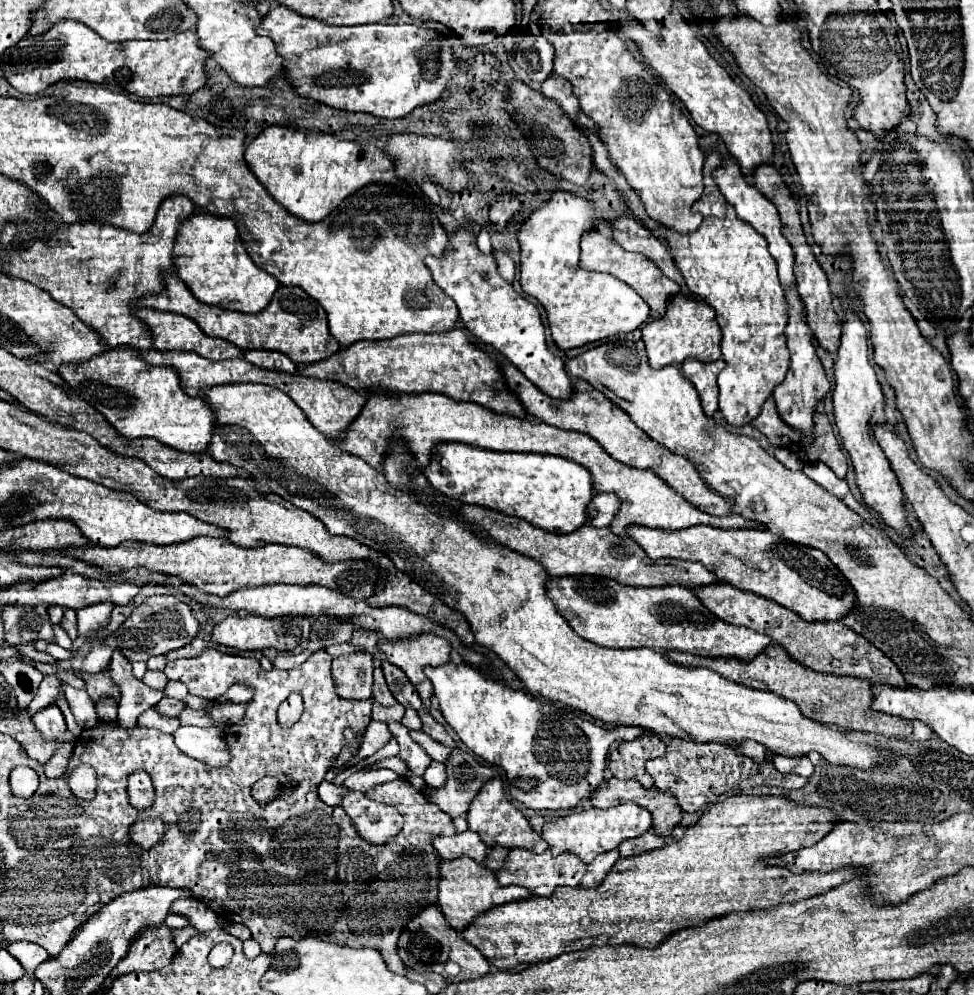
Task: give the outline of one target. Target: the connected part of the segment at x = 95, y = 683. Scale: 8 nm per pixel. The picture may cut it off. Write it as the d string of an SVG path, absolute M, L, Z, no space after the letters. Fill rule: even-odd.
M108 668L98 674L78 674L86 682L86 692L90 694L92 702L98 704L102 698L114 698L114 702L120 702L120 688L110 682Z

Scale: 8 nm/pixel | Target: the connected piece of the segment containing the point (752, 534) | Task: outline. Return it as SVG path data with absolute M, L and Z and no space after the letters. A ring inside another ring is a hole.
M630 526L628 534L644 548L652 560L680 558L696 560L706 566L720 582L738 590L754 592L776 604L800 614L810 622L840 620L854 606L854 590L840 570L820 550L806 548L770 534L762 528L712 528L694 526L686 530L658 530L646 526Z

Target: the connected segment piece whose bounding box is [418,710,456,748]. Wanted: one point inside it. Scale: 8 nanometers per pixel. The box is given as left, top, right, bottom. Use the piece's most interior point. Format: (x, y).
(429, 726)

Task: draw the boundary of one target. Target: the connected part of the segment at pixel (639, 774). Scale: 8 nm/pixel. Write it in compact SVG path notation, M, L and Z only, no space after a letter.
M656 734L642 736L634 742L620 742L620 746L610 754L610 772L614 778L638 780L644 788L654 788L650 774L644 770L646 760L662 756L666 750L666 740Z

